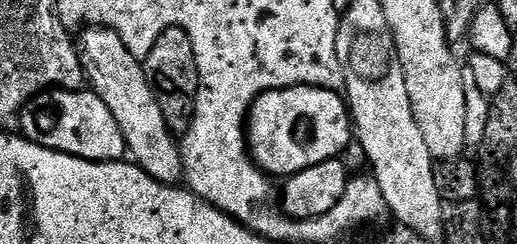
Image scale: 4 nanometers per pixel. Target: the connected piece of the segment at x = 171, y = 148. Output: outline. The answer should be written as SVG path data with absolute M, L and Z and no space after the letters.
M84 27L78 33L77 47L86 83L90 91L97 93L101 102L109 106L113 118L117 118L117 126L121 126L130 159L157 182L178 185L185 176L181 144L176 133L165 122L165 114L161 114L159 97L147 81L143 61L129 54L125 42L121 42L111 28Z

